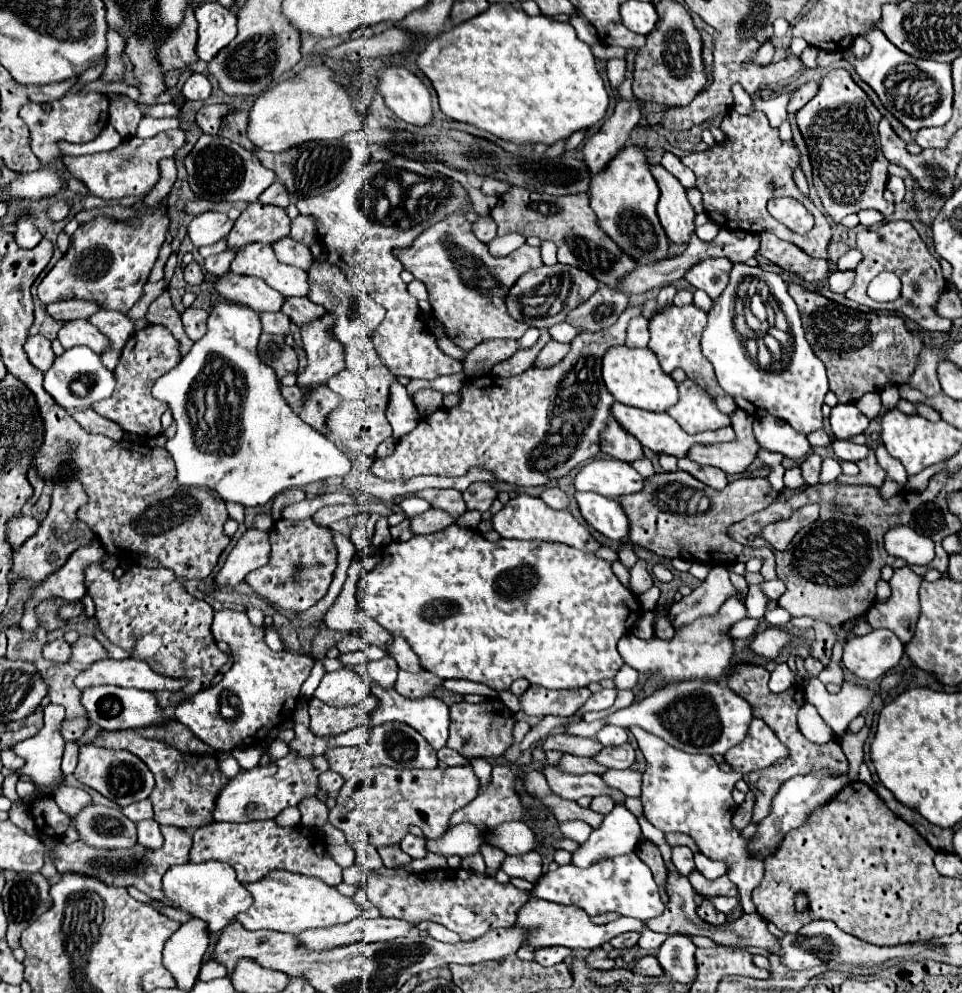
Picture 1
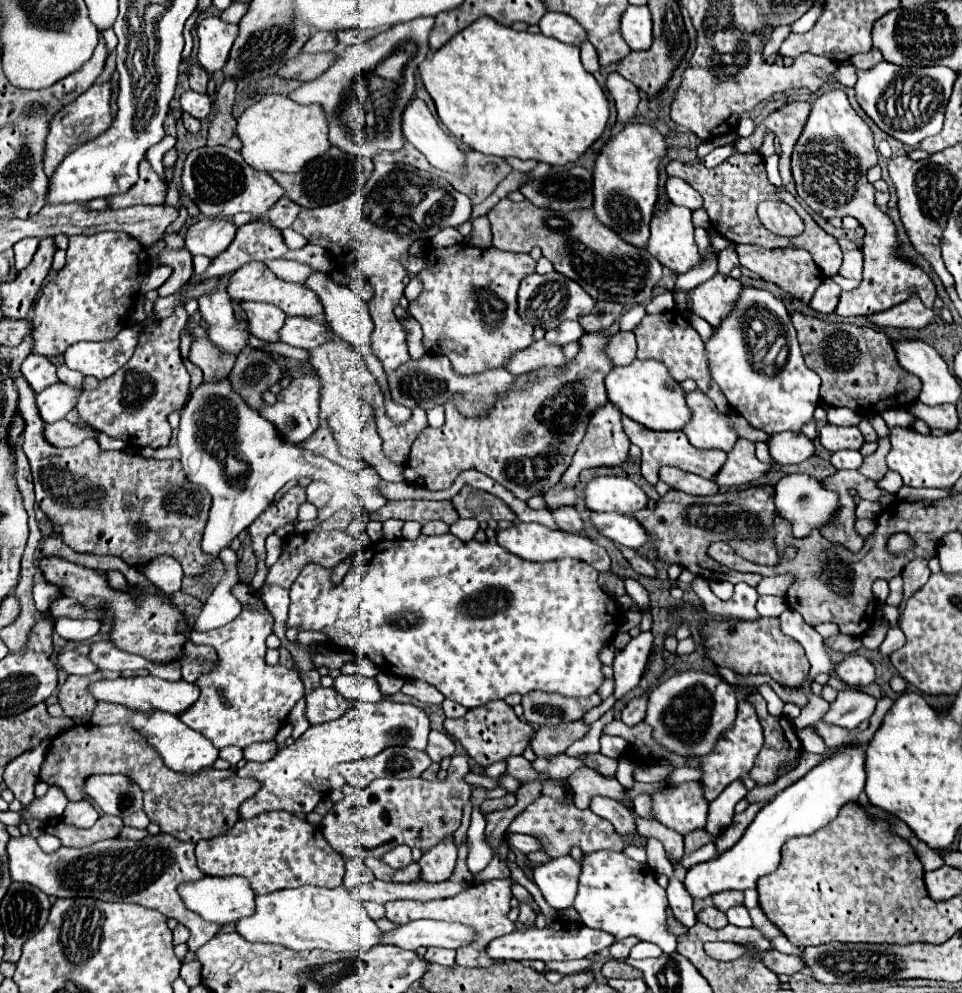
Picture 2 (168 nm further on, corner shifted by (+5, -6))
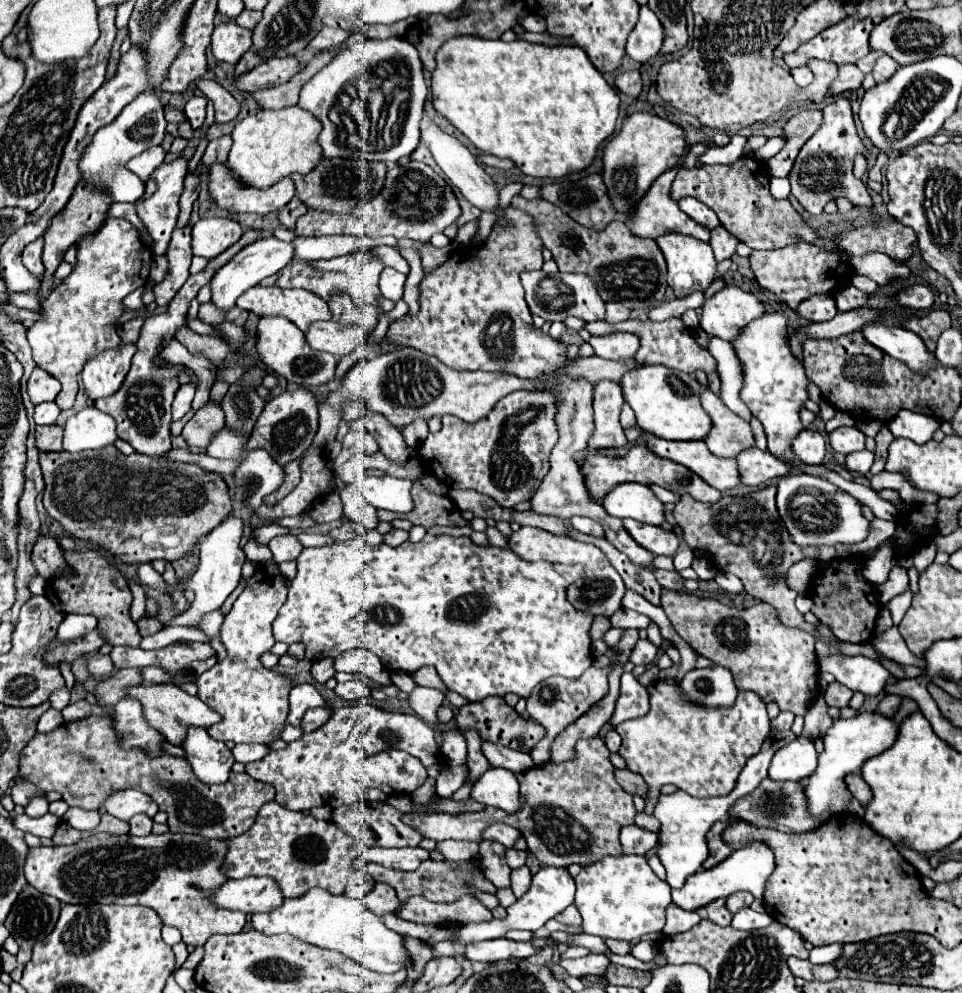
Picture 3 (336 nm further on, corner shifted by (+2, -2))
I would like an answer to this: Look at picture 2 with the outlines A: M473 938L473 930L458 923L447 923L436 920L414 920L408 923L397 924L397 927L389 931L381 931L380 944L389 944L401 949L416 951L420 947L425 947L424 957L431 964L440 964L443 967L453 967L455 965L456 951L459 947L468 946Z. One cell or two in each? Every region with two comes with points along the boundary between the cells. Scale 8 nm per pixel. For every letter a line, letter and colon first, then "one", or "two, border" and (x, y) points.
A: two, border (426, 947), (443, 946), (454, 950)

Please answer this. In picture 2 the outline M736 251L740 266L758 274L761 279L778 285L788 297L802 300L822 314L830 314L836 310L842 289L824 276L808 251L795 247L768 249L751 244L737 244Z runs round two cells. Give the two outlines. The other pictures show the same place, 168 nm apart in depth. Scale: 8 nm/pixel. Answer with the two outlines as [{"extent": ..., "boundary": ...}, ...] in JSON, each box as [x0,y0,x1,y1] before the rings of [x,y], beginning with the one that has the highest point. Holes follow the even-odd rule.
[{"extent":[736,244,824,303],"boundary":[[[737,244],[736,251],[740,266],[749,269],[761,279],[778,285],[788,297],[797,298],[804,303],[811,301],[814,293],[824,282],[824,273],[817,267],[808,251],[795,247],[768,249],[760,245]]]},{"extent":[809,277,841,314],"boundary":[[[826,277],[809,301],[809,306],[822,314],[833,313],[838,305],[841,292],[840,286]]]}]

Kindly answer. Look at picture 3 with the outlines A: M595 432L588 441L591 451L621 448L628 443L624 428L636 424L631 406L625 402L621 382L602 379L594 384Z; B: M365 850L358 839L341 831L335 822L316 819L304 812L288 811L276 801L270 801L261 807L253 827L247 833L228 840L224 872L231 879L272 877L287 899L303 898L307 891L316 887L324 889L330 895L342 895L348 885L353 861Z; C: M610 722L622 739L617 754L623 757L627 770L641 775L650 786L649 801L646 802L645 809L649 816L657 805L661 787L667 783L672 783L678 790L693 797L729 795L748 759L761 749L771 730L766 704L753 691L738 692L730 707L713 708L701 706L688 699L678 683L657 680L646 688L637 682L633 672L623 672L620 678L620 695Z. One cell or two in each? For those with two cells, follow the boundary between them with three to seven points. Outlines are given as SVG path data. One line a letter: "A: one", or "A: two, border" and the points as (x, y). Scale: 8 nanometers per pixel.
A: two, border (624, 401), (619, 413), (619, 421), (623, 428)
B: one
C: two, border (648, 688), (646, 713), (623, 720), (615, 727)

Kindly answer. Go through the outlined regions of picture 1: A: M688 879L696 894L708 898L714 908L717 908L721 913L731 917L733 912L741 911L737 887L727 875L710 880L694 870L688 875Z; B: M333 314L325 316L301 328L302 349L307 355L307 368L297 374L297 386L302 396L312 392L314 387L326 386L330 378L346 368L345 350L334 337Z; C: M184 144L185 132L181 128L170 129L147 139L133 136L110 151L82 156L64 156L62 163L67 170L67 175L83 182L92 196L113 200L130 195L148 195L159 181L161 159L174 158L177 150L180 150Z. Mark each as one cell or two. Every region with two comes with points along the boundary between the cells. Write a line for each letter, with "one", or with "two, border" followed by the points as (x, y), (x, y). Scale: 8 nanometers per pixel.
A: two, border (737, 897), (717, 895), (708, 898)
B: one
C: one

